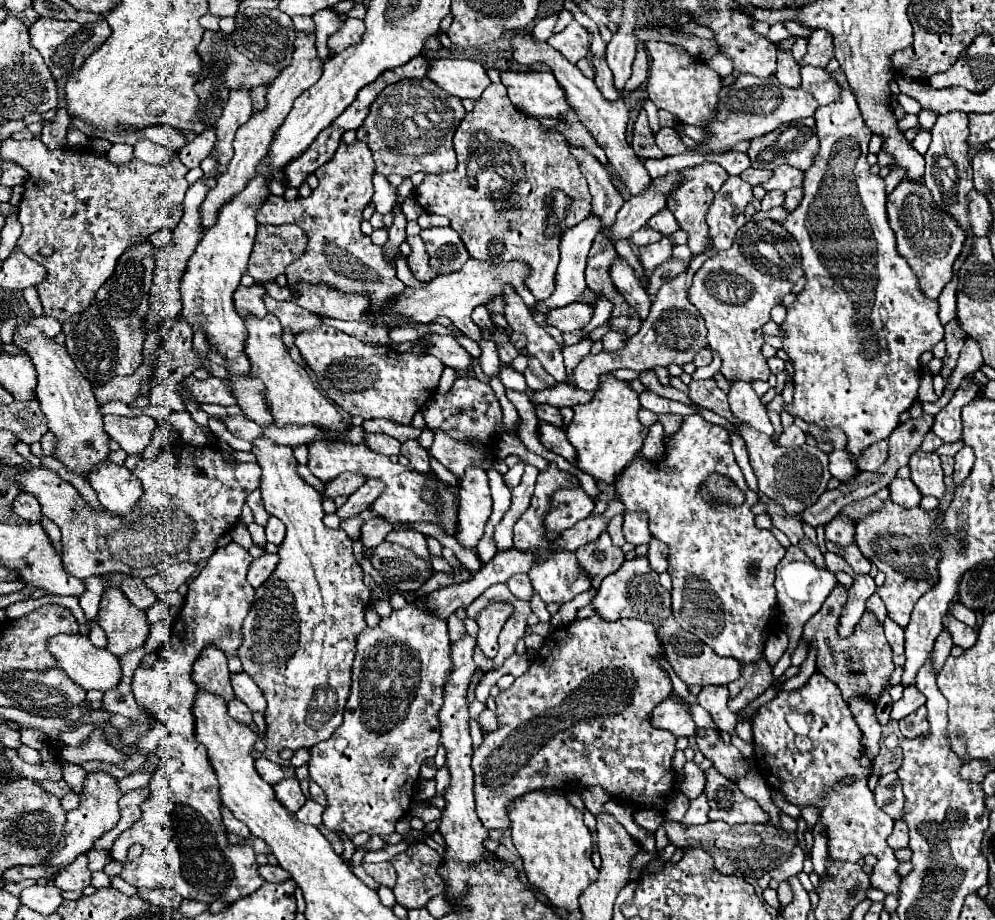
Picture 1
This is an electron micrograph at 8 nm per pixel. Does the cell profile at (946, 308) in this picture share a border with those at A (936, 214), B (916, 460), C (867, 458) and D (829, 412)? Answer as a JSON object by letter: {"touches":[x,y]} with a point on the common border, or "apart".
{"A":{"touches":[943,287]},"B":"apart","C":"apart","D":{"touches":[938,312]}}

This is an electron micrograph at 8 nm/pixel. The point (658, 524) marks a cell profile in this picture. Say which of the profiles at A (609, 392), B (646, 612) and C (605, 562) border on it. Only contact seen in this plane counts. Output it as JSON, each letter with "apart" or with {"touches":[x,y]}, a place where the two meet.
{"A":{"touches":[625,467]},"B":{"touches":[671,603]},"C":"apart"}

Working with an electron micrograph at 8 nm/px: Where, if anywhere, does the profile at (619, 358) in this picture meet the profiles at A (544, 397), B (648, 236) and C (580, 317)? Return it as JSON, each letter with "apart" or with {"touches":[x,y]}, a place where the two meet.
{"A":{"touches":[581,389]},"B":"apart","C":"apart"}

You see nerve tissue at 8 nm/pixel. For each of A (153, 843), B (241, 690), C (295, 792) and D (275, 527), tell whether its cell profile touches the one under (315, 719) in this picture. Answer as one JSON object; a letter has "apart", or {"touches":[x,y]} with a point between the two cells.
{"A":{"touches":[244,620]},"B":{"touches":[258,687]},"C":"apart","D":{"touches":[283,524]}}

